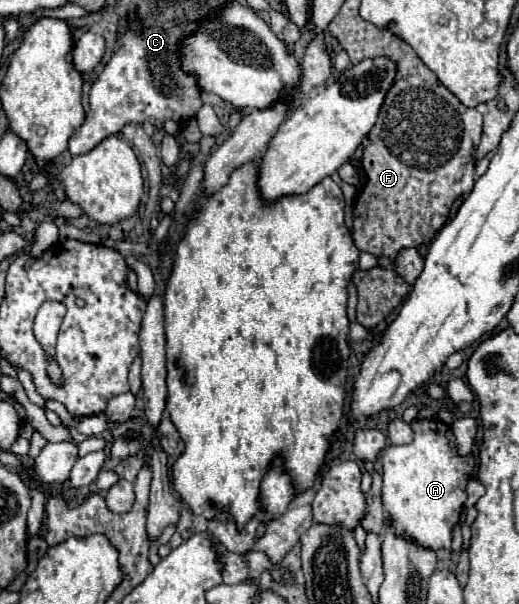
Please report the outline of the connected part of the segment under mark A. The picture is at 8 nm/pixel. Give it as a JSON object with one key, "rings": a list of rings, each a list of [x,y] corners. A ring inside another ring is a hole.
{"rings":[[[415,419],[415,439],[411,445],[391,445],[383,451],[383,507],[389,513],[389,527],[397,537],[425,549],[449,549],[451,531],[459,521],[465,503],[465,485],[473,475],[475,459],[459,457],[449,425]],[[439,425],[439,427],[437,427]]]}

